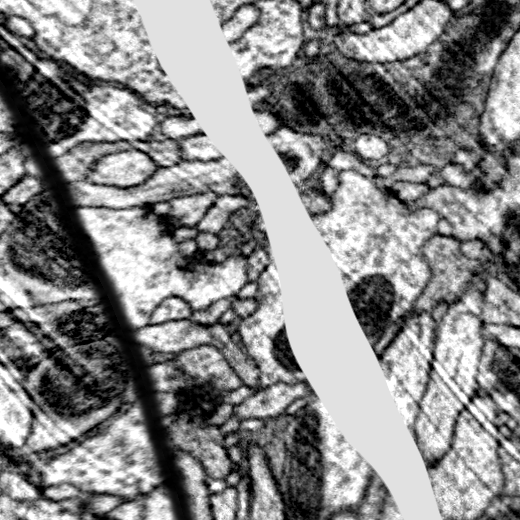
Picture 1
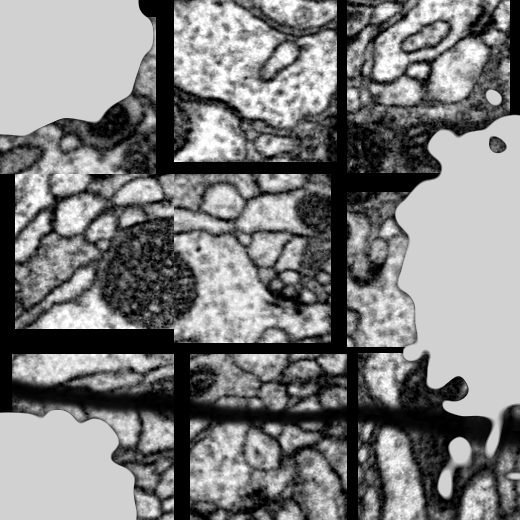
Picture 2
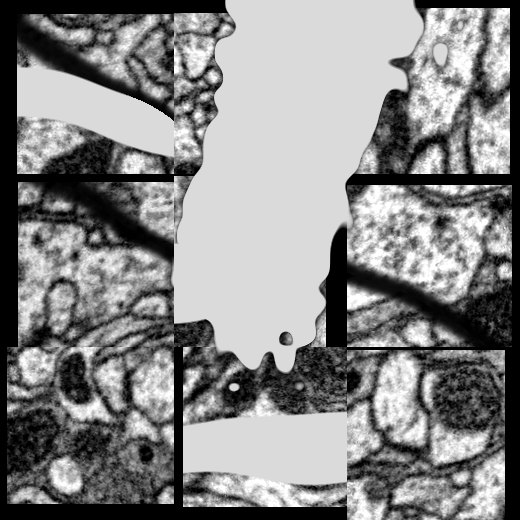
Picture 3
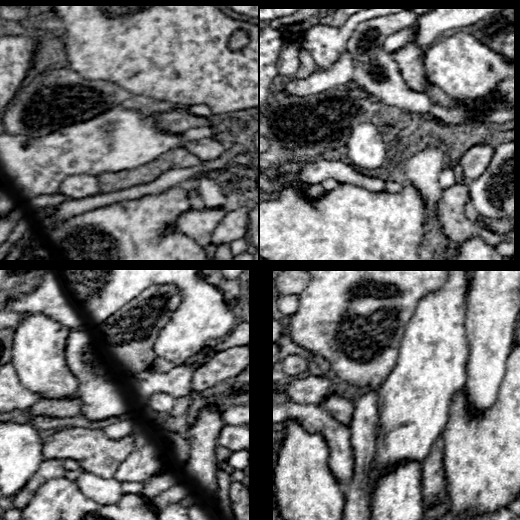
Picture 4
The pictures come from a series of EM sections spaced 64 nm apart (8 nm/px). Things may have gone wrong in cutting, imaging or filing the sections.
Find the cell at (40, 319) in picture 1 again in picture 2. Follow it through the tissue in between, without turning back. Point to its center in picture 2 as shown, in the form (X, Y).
(97, 384)

